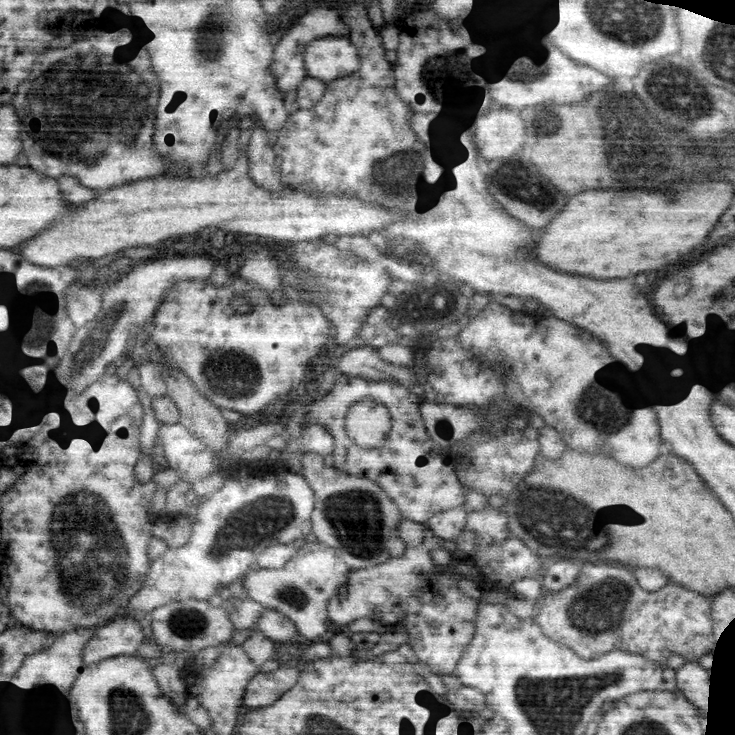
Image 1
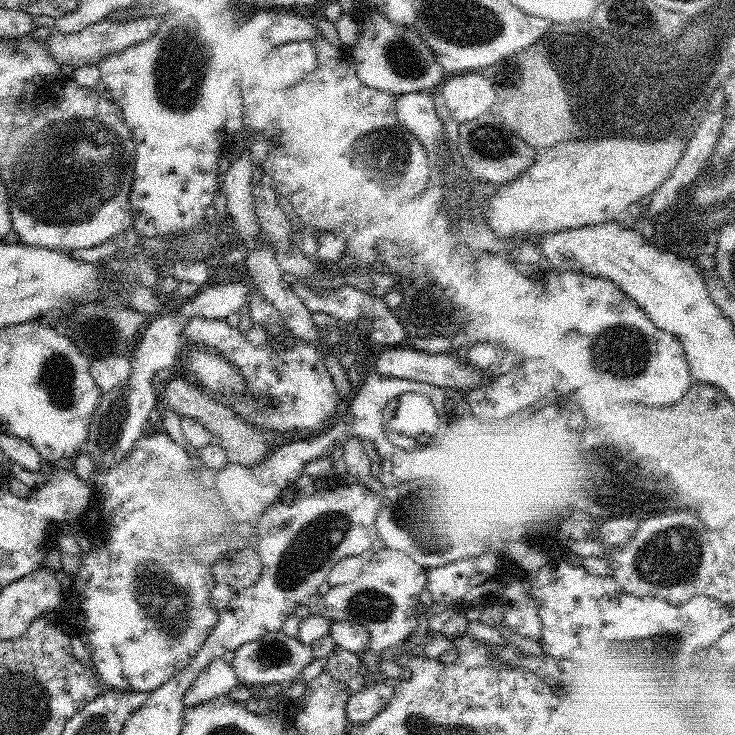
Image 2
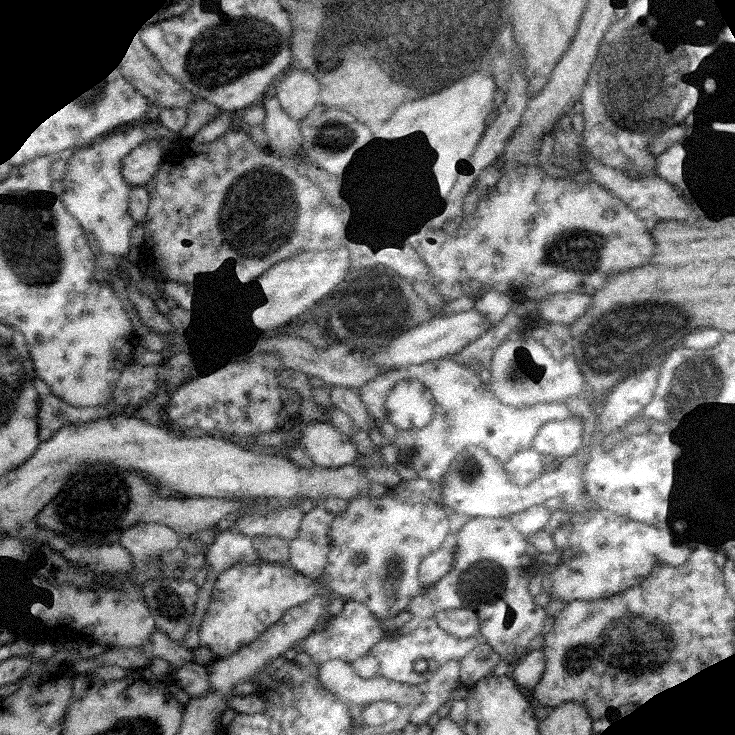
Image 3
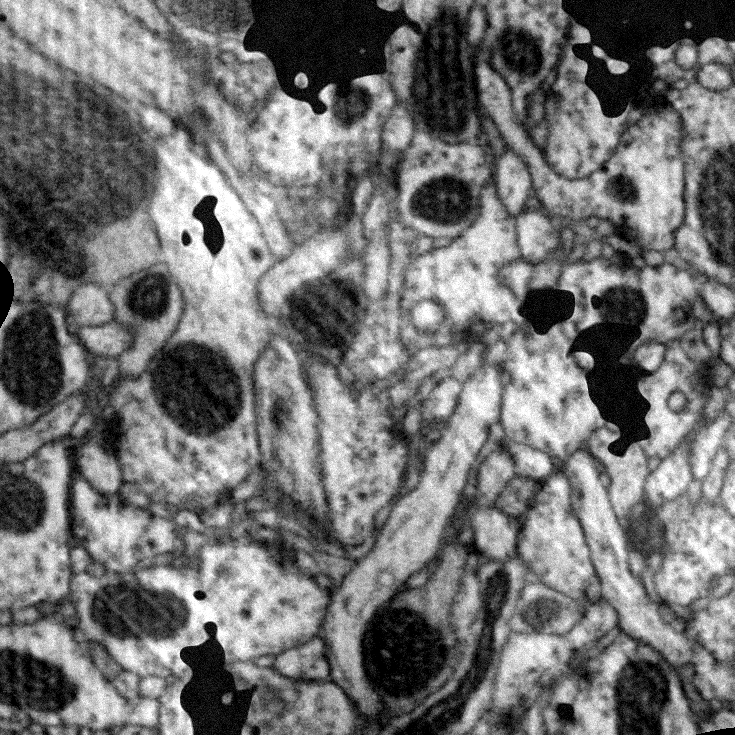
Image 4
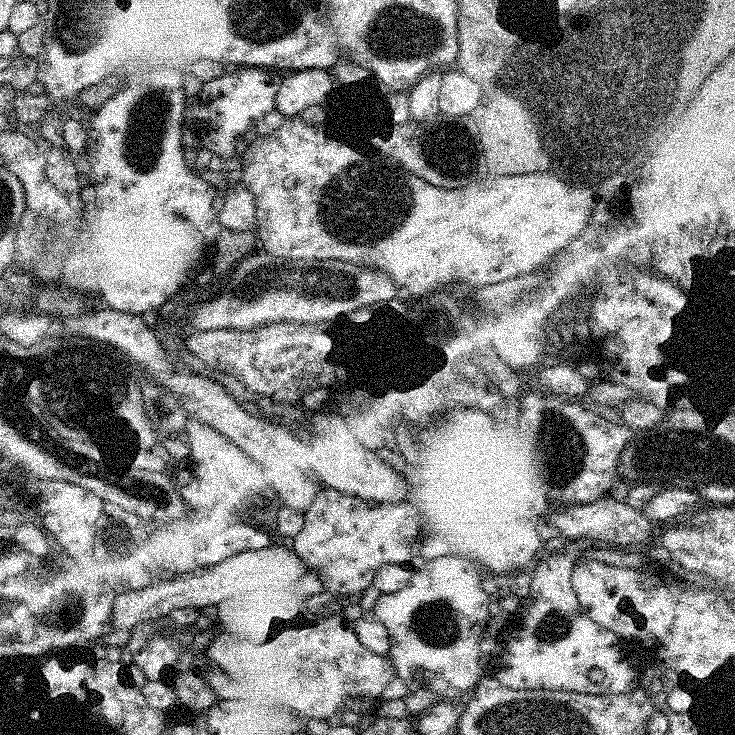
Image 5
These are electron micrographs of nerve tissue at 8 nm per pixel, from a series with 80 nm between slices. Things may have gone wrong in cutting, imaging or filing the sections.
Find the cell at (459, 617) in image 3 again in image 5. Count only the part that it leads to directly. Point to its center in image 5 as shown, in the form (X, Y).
(370, 631)

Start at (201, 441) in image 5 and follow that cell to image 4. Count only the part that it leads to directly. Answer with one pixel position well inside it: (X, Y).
(496, 534)

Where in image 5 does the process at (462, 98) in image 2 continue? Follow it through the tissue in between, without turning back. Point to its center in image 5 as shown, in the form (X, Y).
(459, 95)

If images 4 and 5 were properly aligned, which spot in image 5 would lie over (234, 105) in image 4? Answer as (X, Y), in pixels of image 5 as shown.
(664, 244)

